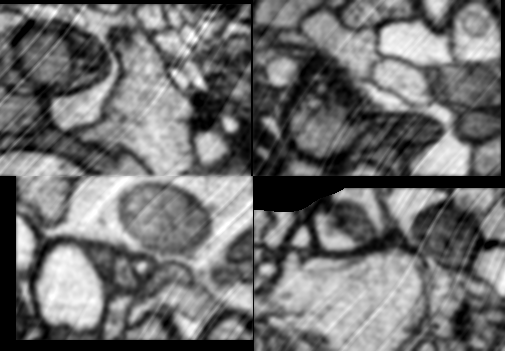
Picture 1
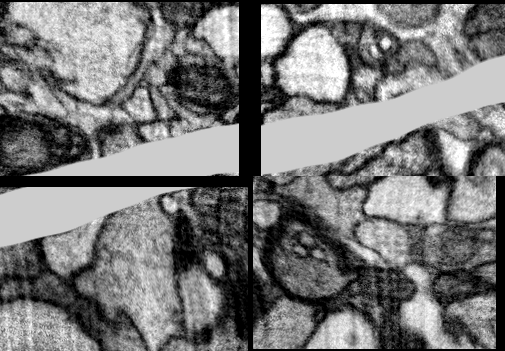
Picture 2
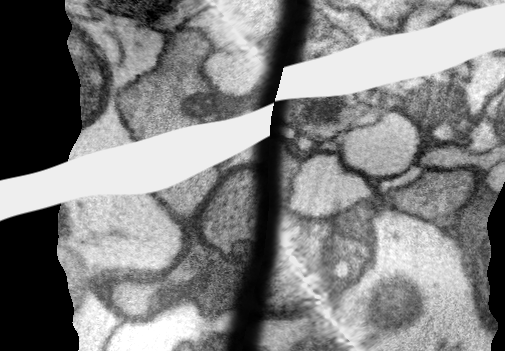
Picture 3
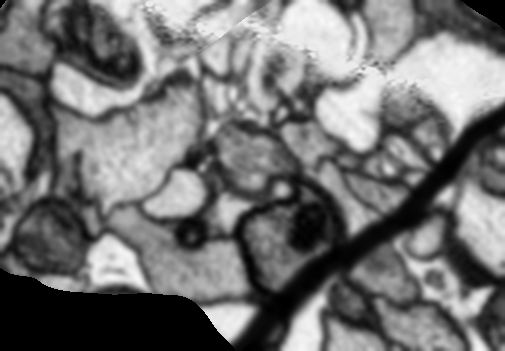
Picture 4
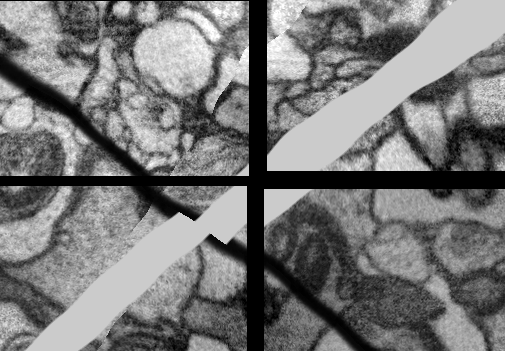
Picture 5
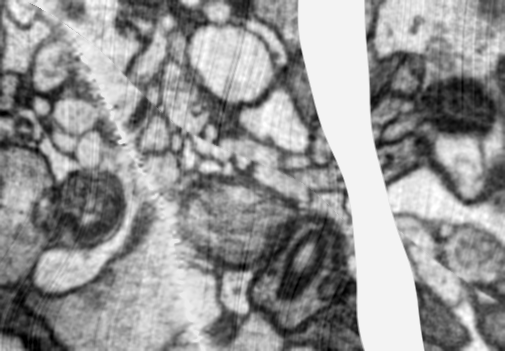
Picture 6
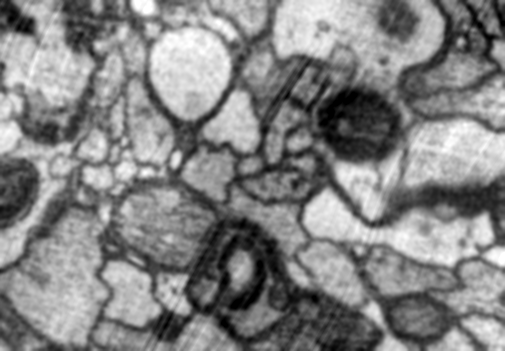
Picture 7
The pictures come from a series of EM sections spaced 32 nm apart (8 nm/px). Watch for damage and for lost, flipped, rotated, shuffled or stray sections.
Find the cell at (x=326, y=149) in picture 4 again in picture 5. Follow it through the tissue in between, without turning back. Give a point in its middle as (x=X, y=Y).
(x=241, y=108)

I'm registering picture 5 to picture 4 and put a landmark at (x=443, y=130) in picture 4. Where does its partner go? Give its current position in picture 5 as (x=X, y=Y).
(x=349, y=20)

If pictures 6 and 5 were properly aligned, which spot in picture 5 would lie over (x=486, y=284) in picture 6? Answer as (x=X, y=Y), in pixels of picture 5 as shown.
(x=487, y=269)

